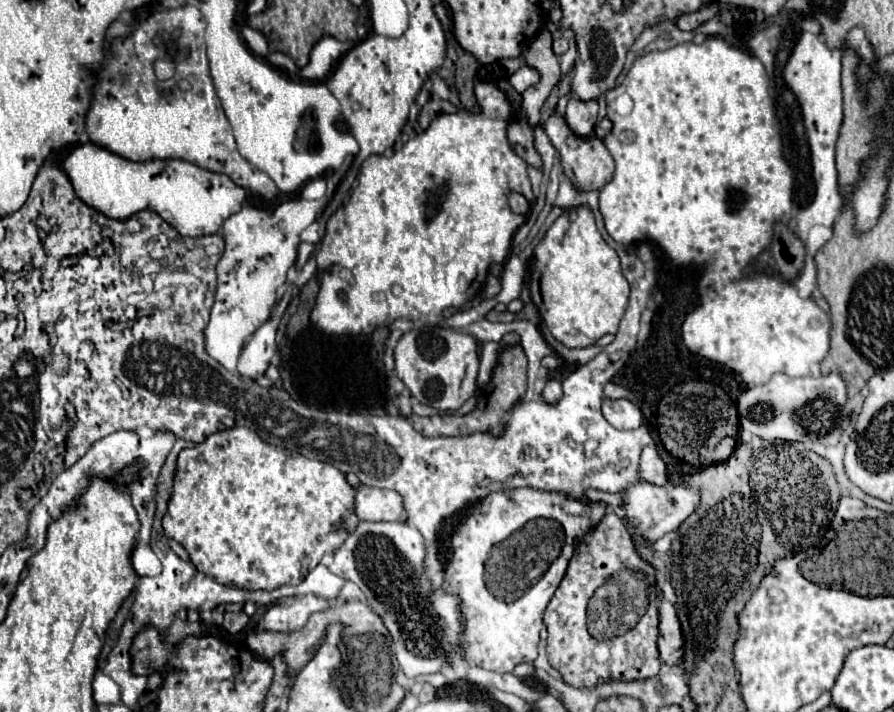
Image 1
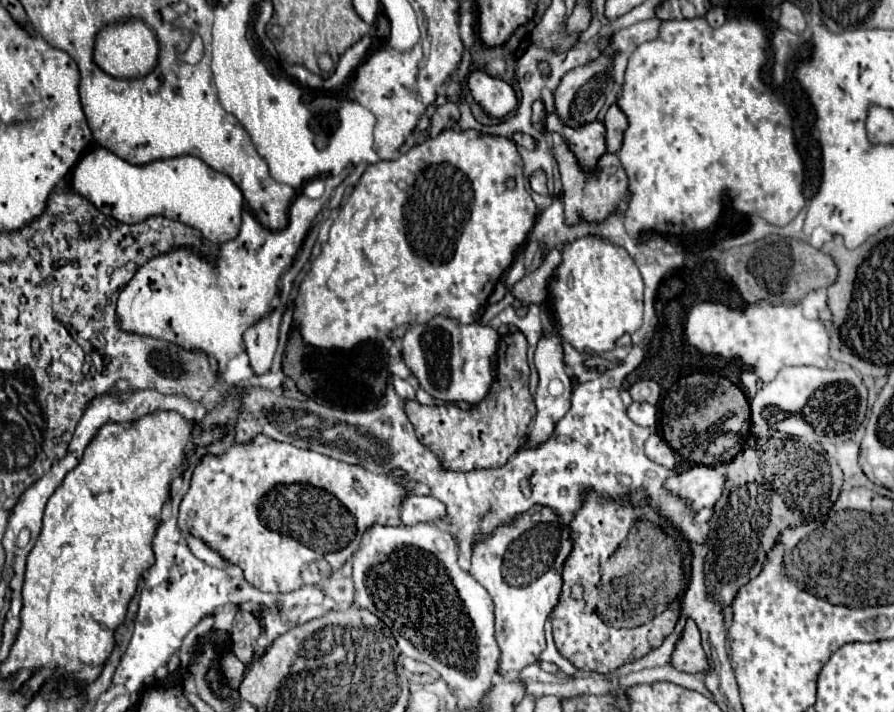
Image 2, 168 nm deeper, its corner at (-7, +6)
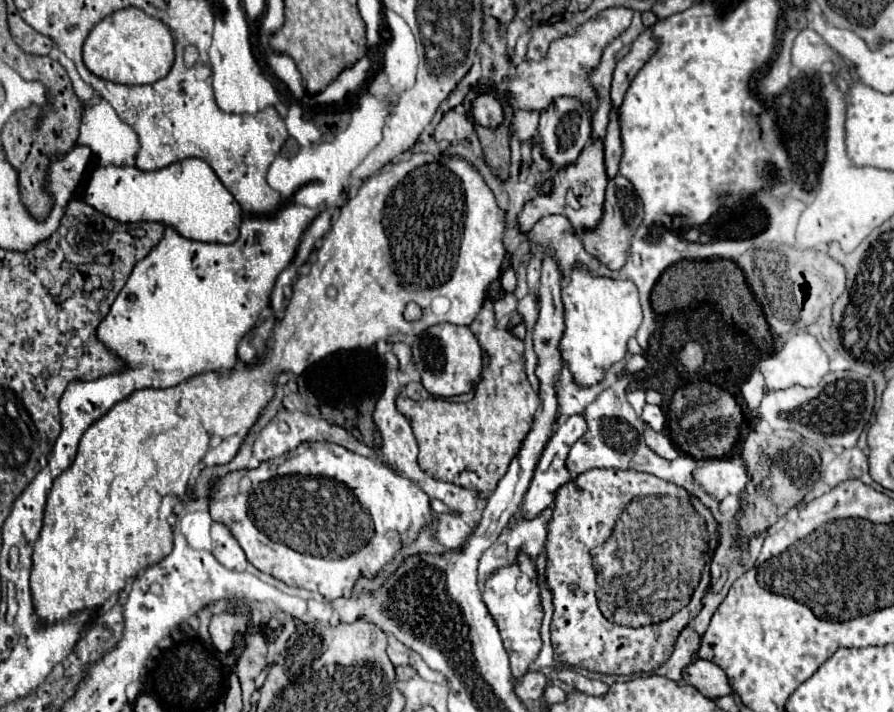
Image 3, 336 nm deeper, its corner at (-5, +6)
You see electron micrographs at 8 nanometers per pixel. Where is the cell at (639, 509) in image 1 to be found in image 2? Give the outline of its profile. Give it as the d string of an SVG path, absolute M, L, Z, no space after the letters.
M697 465L685 473L671 475L665 481L665 489L677 497L681 497L691 511L699 511L703 507L713 507L721 497L725 483L725 475L717 471L717 467Z

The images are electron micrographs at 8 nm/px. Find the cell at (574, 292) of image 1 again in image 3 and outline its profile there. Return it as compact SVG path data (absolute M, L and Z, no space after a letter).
M577 265L567 283L563 283L563 317L565 331L559 341L559 351L567 363L573 381L579 387L591 387L603 381L611 365L627 355L627 341L637 333L643 313L637 297L637 287L631 281L615 281L591 277L585 267Z

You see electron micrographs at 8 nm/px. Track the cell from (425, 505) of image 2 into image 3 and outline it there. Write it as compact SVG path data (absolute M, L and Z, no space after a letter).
M435 515L433 537L445 549L459 549L471 533L473 533L473 527L467 525L465 519L457 515Z

